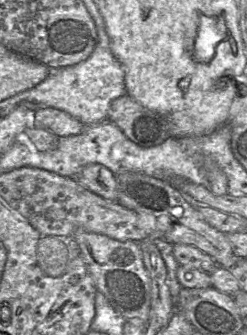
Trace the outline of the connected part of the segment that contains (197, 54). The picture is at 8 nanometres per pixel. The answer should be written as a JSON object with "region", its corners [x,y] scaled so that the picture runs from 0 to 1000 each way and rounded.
{"region":[[[814,48],[785,128],[785,170],[822,188],[862,176],[883,131],[915,110],[915,84],[874,51]]]}

